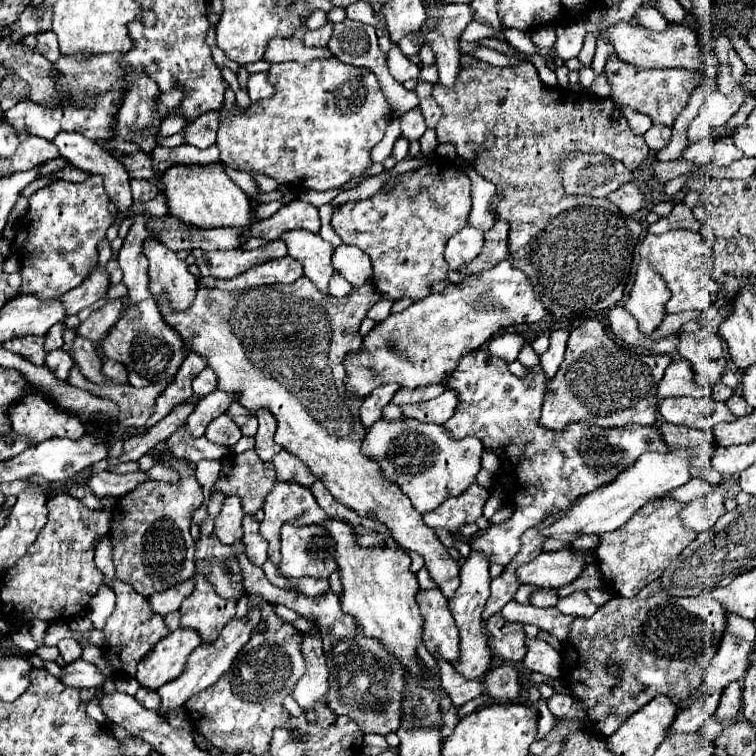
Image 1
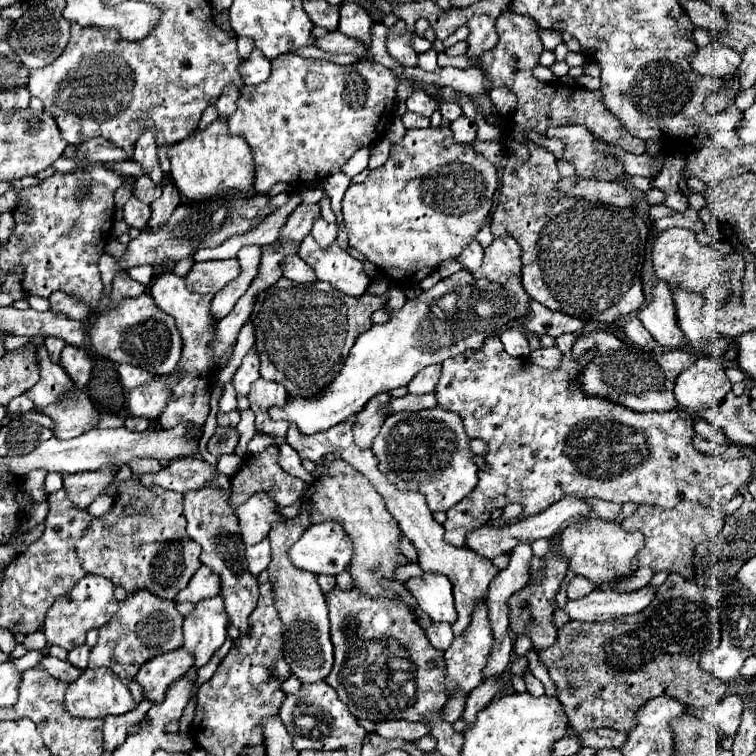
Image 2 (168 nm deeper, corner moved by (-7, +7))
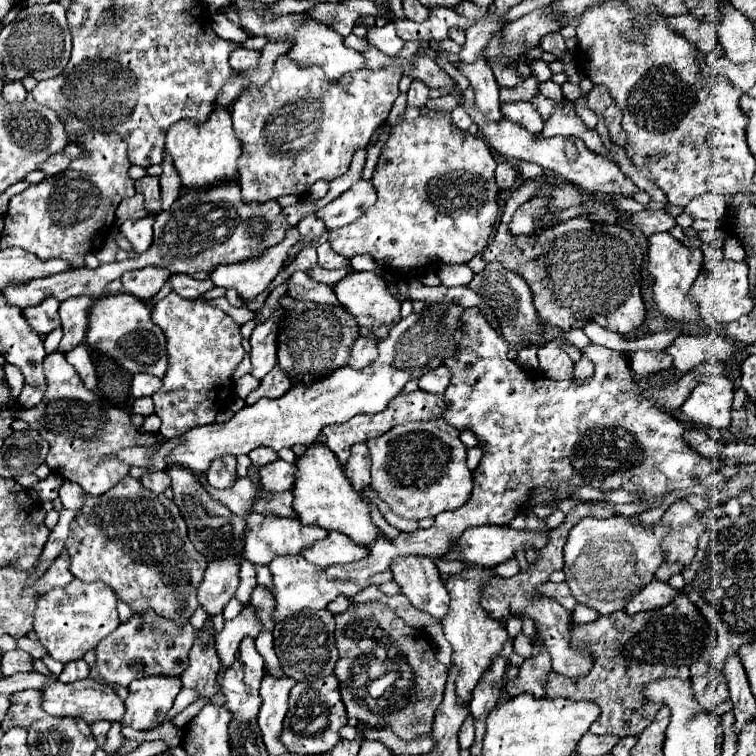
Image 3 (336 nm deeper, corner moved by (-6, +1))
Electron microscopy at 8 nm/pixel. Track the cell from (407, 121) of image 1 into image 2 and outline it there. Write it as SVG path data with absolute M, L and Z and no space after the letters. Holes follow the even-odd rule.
M422 90L412 92L410 98L406 100L406 108L408 108L410 112L416 112L416 114L426 116L426 118L432 116L432 112L436 110L436 106L438 106L438 102L436 102L432 96L428 96L426 92L422 92Z

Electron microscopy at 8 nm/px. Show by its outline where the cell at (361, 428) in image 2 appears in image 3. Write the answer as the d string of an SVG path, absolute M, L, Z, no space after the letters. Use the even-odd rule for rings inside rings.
M355 444L351 448L351 456L349 456L349 462L345 466L345 474L347 474L353 490L359 492L359 496L363 496L365 488L371 484L369 466L371 466L371 458L369 458L367 446L365 444Z

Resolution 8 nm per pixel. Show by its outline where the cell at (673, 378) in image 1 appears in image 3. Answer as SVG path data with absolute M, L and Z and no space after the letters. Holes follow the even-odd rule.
M707 376L685 400L681 412L695 424L727 432L733 412L733 382L727 376Z

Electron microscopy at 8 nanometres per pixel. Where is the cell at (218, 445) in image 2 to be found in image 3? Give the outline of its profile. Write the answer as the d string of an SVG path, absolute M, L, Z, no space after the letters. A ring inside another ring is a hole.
M233 456L215 460L215 464L211 464L211 468L207 470L207 484L211 484L213 488L219 488L219 490L231 488L235 484L235 480L237 480L237 470L235 470Z

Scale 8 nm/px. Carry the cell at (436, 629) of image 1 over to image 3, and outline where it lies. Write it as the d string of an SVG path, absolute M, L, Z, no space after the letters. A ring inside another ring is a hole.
M399 556L391 562L393 580L401 584L403 594L417 610L435 618L445 618L449 610L449 594L439 580L439 570L429 556Z

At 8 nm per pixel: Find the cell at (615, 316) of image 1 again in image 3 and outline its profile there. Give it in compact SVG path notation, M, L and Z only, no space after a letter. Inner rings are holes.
M639 350L631 354L631 370L637 378L649 378L653 374L673 368L672 357L662 352L645 352Z

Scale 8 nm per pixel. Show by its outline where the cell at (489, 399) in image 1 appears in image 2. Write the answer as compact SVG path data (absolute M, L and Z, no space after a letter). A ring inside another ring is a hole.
M562 334L556 338L556 347L562 352L562 366L554 370L536 366L530 360L508 356L498 336L488 336L480 350L468 352L464 358L444 360L442 376L436 386L438 406L456 412L464 422L466 434L470 438L482 438L490 450L490 468L478 474L476 488L446 512L444 528L450 544L458 548L466 546L468 532L490 520L490 512L494 508L504 508L512 502L524 504L524 518L546 510L552 506L552 502L558 502L568 494L584 494L618 504L632 500L640 504L658 504L664 508L672 508L678 502L688 500L710 508L712 500L716 504L726 504L748 484L752 474L752 462L748 458L724 462L718 456L708 456L694 450L694 418L690 412L672 410L662 414L640 414L596 396L584 396L580 390L570 394L568 388L572 378L588 360L588 356L574 360L570 358L574 340L574 334Z

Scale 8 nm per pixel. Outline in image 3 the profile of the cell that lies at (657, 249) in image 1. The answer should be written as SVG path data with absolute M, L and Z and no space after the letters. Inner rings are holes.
M723 259L719 264L705 264L695 284L691 286L691 300L697 304L704 323L712 329L745 316L753 310L753 302L749 296L747 263Z

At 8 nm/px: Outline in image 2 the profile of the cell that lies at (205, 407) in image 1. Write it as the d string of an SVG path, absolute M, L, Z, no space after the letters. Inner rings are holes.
M250 350L250 352L244 356L240 368L236 370L236 374L234 374L234 378L232 378L232 386L234 386L234 390L236 390L238 396L248 396L252 382L256 382L256 380L260 378L258 368L260 368L260 362L258 362L258 358L256 358L256 352Z

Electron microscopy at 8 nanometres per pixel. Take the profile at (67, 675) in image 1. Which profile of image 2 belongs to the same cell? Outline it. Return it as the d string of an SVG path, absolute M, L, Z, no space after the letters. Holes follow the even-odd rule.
M54 656L42 658L40 664L44 664L44 670L48 670L54 678L60 678L60 680L66 680L66 682L74 682L74 680L80 678L80 674L82 674L80 668L68 666L68 662L58 660L58 658L54 658Z

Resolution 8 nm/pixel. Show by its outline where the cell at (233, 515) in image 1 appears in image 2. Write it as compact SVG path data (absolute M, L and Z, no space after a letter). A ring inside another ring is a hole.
M258 492L236 508L236 516L246 546L260 542L260 538L266 538L272 522L280 520L280 516L276 514L276 504L268 498L268 494Z

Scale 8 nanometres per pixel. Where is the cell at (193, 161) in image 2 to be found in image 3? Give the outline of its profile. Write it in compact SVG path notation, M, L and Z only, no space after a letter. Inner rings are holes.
M217 106L211 116L203 122L179 120L167 130L165 150L173 156L173 164L181 176L185 188L209 188L221 182L229 182L237 174L237 160L241 152L239 138L231 126L231 112L229 108Z

